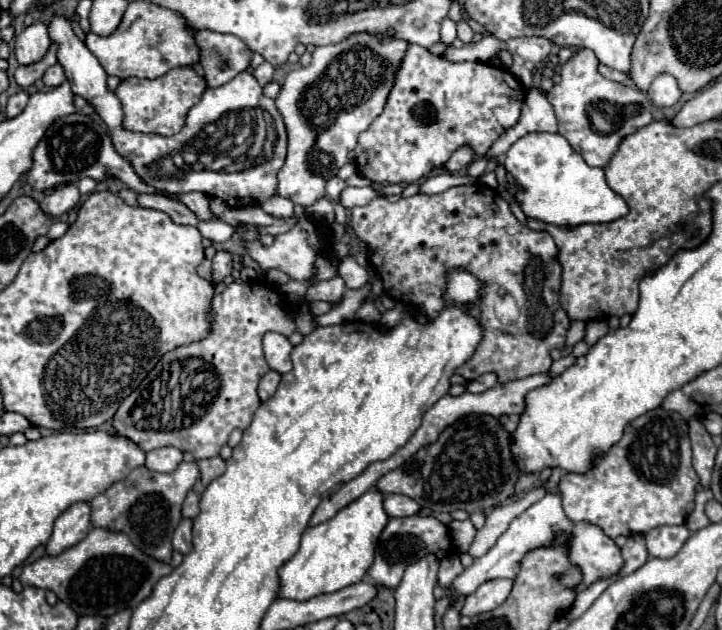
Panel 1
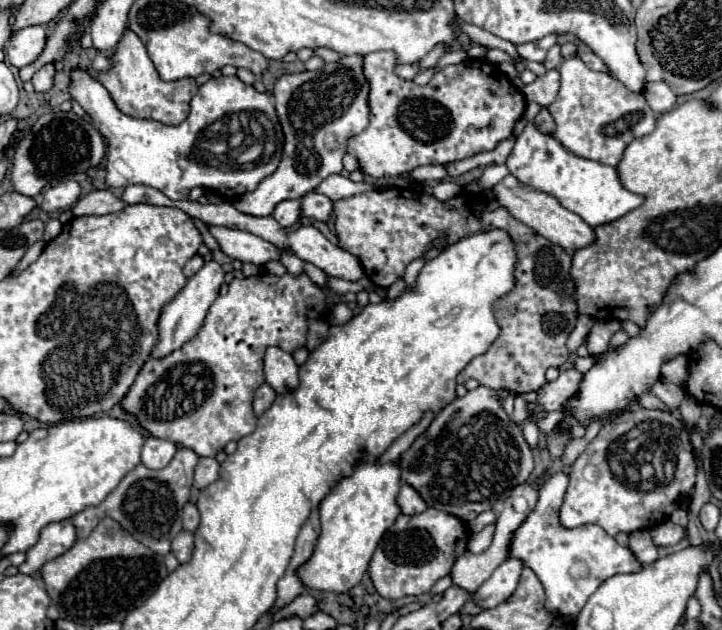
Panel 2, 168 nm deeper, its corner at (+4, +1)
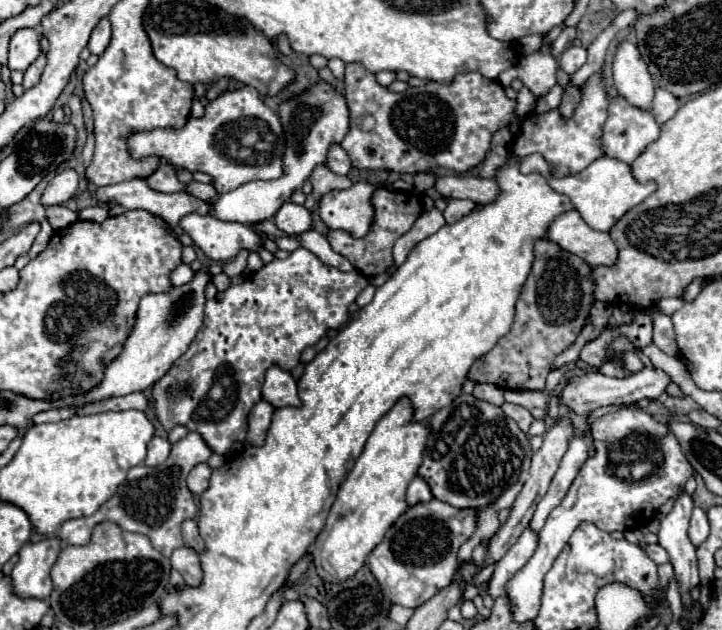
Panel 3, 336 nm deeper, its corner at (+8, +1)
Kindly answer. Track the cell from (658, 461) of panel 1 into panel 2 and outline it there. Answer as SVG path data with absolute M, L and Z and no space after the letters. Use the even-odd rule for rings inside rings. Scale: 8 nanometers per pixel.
M634 407L620 415L616 421L606 423L600 433L588 443L584 453L574 461L570 473L570 485L560 507L560 525L564 529L576 529L586 523L600 525L608 535L620 531L632 533L638 529L650 529L662 523L676 509L678 499L688 495L696 483L696 459L686 425L668 411ZM642 465L650 465L654 473L642 473Z

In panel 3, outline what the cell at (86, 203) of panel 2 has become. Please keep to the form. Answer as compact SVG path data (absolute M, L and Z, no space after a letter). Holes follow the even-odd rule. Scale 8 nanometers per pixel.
M46 207L46 217L48 217L48 221L50 221L50 225L52 225L52 229L64 229L64 227L68 227L70 223L74 223L76 219L78 219L78 213L76 211L72 211L72 209L68 209L68 207Z

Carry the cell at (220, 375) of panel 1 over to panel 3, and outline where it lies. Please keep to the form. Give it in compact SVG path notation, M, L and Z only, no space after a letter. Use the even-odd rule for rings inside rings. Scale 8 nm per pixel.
M300 247L286 259L274 257L272 263L252 273L250 279L244 279L240 285L230 285L226 291L220 291L206 303L204 325L190 343L190 349L152 385L154 415L164 431L182 425L188 431L200 433L206 445L220 455L224 455L234 441L244 441L248 435L248 413L252 405L262 399L264 371L274 363L292 371L306 347L318 343L328 329L340 329L342 323L348 321L348 305L366 285L368 279L360 271L338 271L324 265L308 249Z

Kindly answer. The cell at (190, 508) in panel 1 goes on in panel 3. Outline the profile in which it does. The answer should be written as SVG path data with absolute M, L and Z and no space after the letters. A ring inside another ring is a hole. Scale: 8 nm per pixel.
M186 519L186 521L182 523L182 535L184 535L184 543L186 543L188 547L194 547L198 553L202 551L204 543L202 543L202 537L200 537L200 533L198 533L198 525L196 525L194 519Z

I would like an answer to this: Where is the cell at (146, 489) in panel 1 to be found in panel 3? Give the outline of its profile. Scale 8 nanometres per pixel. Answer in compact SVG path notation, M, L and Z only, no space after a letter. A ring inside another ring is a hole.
M188 433L184 439L172 445L170 457L158 467L138 465L128 471L126 481L116 489L114 497L100 505L100 509L90 517L68 519L60 527L60 539L66 545L86 545L90 541L90 533L98 521L112 521L118 523L124 531L142 533L152 541L152 547L160 551L164 557L170 557L176 547L182 547L182 533L180 523L184 519L194 519L198 509L190 489L186 487L188 473L198 465L208 461L212 451L206 447L204 439L198 433Z

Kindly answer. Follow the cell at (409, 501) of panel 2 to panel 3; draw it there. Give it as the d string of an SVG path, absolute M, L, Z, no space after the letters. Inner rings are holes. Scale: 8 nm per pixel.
M414 477L406 491L408 507L414 507L418 503L428 503L430 499L434 499L434 497L430 495L430 487L426 487L426 481L422 477Z

